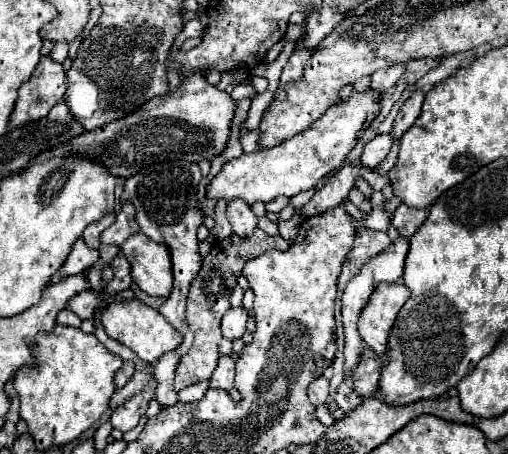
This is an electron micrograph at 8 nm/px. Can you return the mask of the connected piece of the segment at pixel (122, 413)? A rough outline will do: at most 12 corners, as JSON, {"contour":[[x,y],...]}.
{"contour":[[155,380],[143,394],[111,414],[113,430],[121,434],[137,426],[155,394]]}

